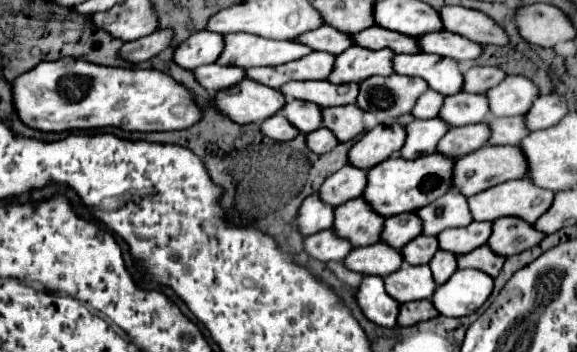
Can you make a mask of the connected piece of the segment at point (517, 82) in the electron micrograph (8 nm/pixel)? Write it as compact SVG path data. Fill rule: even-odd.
M510 75L500 85L488 89L486 97L490 113L496 117L524 115L538 97L538 87L522 75Z

